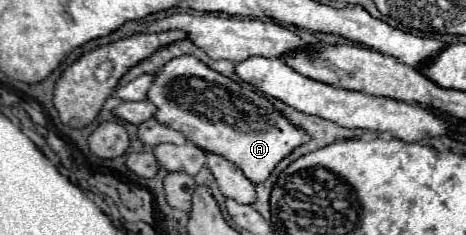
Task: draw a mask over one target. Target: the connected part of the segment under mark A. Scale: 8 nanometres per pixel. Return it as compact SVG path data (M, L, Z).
M194 56L170 60L162 72L156 74L148 100L158 108L158 122L180 130L198 148L228 158L254 184L264 182L278 162L288 158L294 148L308 142L308 134L292 126L266 96L232 82Z

